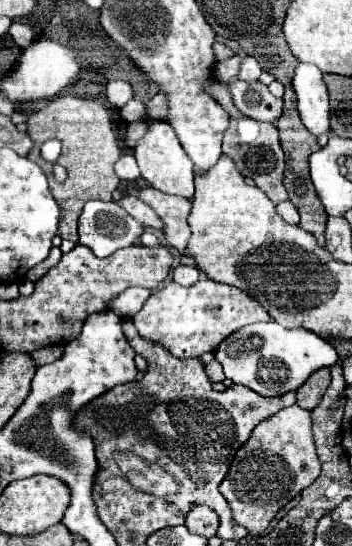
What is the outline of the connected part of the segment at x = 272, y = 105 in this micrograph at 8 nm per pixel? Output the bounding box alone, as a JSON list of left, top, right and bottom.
[228,81,282,121]

